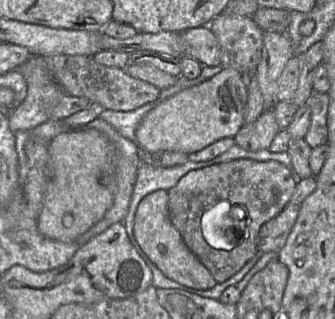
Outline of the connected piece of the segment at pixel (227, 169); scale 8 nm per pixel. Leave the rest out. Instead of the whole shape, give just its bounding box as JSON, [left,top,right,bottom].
[167,159,297,283]

